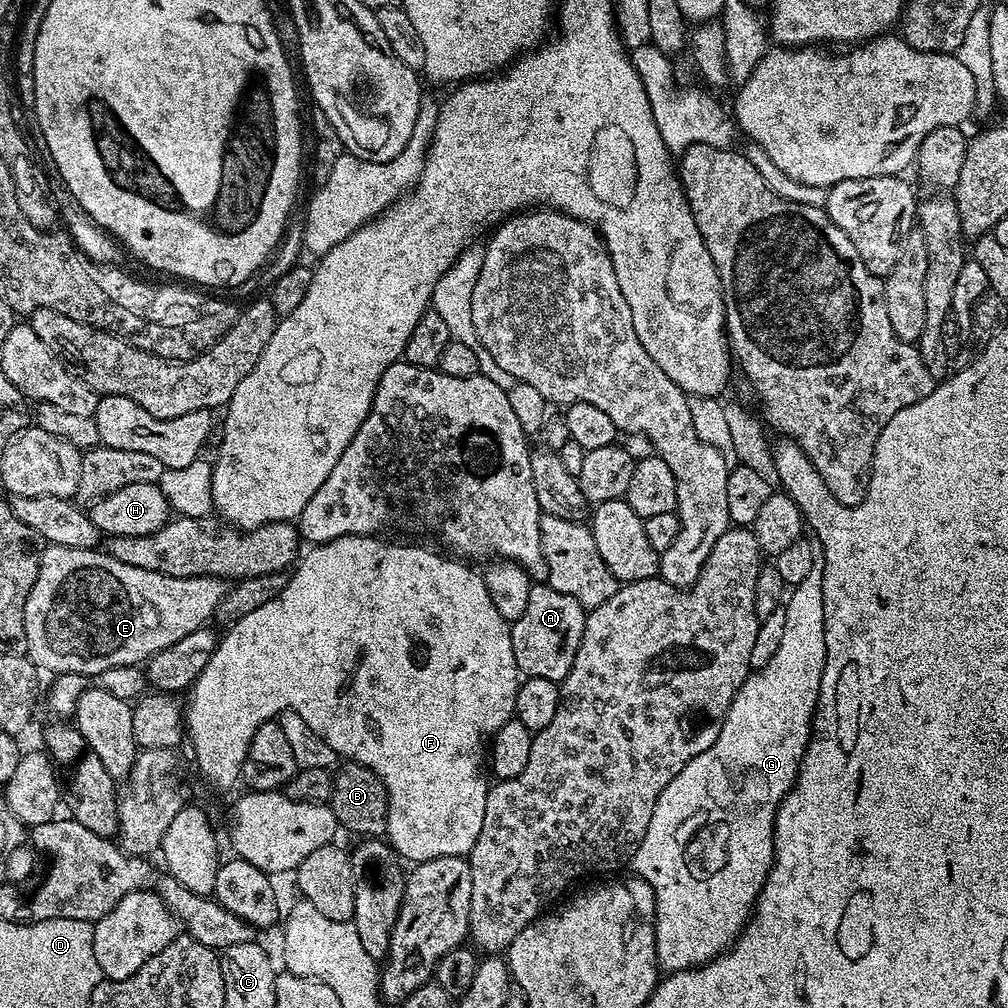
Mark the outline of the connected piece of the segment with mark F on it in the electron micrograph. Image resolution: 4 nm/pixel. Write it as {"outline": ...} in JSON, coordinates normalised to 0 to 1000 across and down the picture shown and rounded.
{"outline":[[[376,531],[340,532],[307,543],[307,548],[303,547],[297,553],[283,584],[257,601],[256,605],[231,618],[225,624],[227,627],[217,632],[208,657],[204,657],[204,665],[200,665],[188,683],[190,691],[187,698],[185,694],[185,730],[188,738],[190,734],[190,746],[194,749],[199,768],[214,782],[230,782],[234,774],[236,778],[240,771],[240,760],[244,756],[248,732],[252,732],[252,724],[260,720],[263,714],[274,714],[279,706],[300,708],[300,716],[304,716],[304,720],[308,720],[308,724],[312,724],[312,728],[315,728],[315,732],[319,732],[319,736],[323,736],[323,740],[327,740],[334,751],[363,760],[371,764],[375,772],[379,772],[385,785],[383,833],[394,850],[408,855],[430,853],[436,849],[463,850],[470,835],[474,835],[474,827],[478,827],[478,812],[482,812],[482,792],[486,781],[482,769],[482,743],[493,724],[509,713],[512,704],[512,686],[518,668],[510,657],[508,624],[505,616],[494,609],[494,601],[490,601],[490,593],[486,593],[479,570],[463,563],[468,562],[447,551],[436,552],[425,544],[412,544],[409,540],[384,540],[377,535],[381,534]]]}

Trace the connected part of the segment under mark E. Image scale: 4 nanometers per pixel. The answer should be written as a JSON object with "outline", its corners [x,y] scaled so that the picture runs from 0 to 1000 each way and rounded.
{"outline":[[[48,540],[41,547],[40,561],[38,562],[38,573],[34,573],[34,581],[30,585],[30,593],[26,593],[26,644],[27,652],[33,656],[36,662],[50,669],[61,667],[72,667],[73,669],[97,673],[101,665],[109,665],[109,661],[129,661],[130,659],[142,660],[153,649],[165,645],[165,641],[173,641],[185,629],[192,629],[192,625],[203,622],[213,612],[214,604],[228,584],[227,576],[217,575],[214,571],[189,571],[188,573],[173,573],[153,565],[137,565],[137,562],[125,562],[125,558],[117,558],[117,554],[108,552],[106,547],[95,544],[73,545],[69,542]]]}

